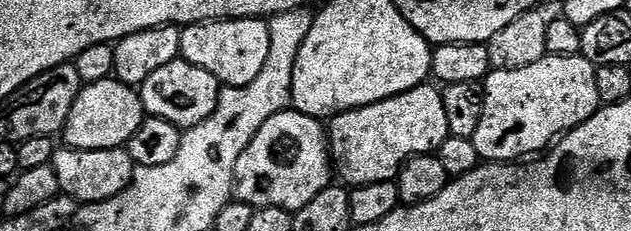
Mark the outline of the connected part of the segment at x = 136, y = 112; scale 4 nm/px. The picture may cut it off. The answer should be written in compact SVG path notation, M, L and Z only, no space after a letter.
M115 79L85 85L78 99L74 99L70 119L64 124L63 144L69 149L118 149L127 146L145 116L144 104L133 86L123 85Z

